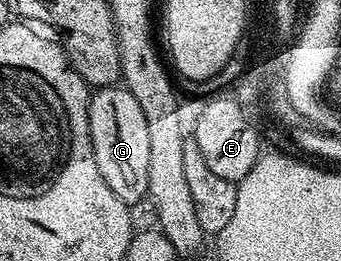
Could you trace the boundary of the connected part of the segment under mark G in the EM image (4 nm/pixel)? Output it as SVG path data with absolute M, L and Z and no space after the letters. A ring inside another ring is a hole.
M110 87L96 90L89 99L89 130L91 143L95 151L95 163L107 179L107 187L119 195L124 205L136 206L136 201L144 202L147 197L147 169L148 160L151 159L150 136L147 135L147 119L143 119L143 111L139 103L135 103L135 95L131 95L124 87Z

